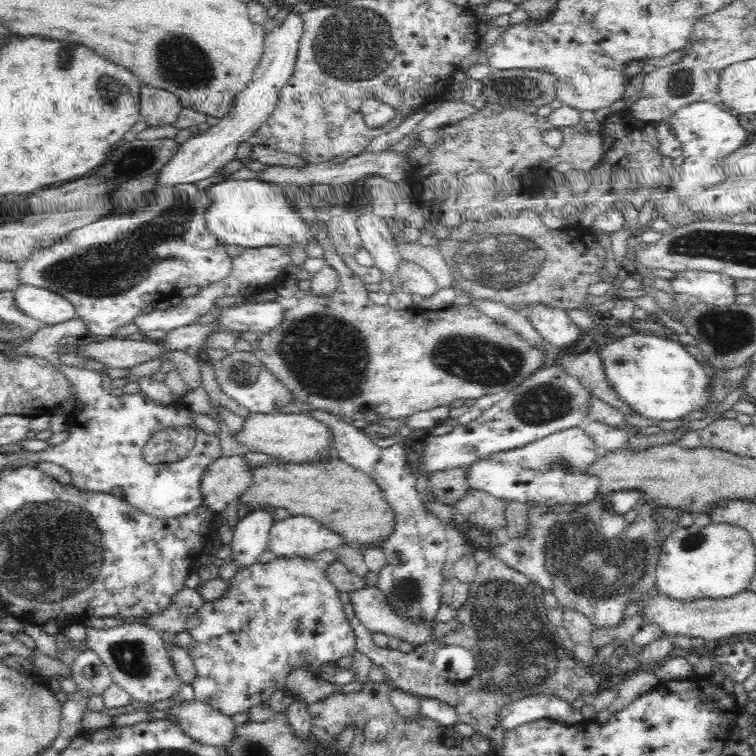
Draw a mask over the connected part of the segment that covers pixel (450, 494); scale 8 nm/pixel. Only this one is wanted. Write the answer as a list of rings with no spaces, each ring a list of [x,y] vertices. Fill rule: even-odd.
[[[467,468],[438,470],[430,474],[428,487],[435,501],[450,507],[468,492]]]

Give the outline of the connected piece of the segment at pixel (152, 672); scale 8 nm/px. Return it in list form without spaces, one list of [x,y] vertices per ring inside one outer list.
[[[123,623],[112,628],[85,626],[87,648],[93,650],[110,671],[113,682],[123,688],[131,701],[156,702],[173,698],[180,690],[181,680],[172,669],[162,634],[144,623]]]

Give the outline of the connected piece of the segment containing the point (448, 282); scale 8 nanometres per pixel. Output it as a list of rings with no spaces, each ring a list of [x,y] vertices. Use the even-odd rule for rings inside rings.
[[[400,242],[396,245],[403,260],[424,266],[434,277],[437,286],[441,286],[441,288],[452,287],[453,273],[450,271],[438,247],[434,245],[423,246],[416,242]]]

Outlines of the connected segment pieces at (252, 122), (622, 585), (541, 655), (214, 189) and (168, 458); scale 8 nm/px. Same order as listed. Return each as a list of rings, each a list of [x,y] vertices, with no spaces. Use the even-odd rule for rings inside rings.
[[[287,14],[285,21],[274,27],[265,38],[264,51],[258,66],[254,69],[250,82],[240,94],[236,95],[234,104],[228,114],[220,118],[219,123],[208,126],[203,134],[193,135],[184,143],[180,143],[172,158],[157,172],[158,186],[179,186],[178,184],[195,184],[198,180],[210,178],[219,168],[233,160],[237,146],[250,138],[260,125],[272,116],[282,87],[292,76],[296,64],[296,53],[300,48],[300,36],[303,31],[303,14]]]
[[[636,489],[616,491],[614,495],[614,506],[612,508],[605,507],[603,510],[603,517],[605,518],[603,522],[596,522],[596,524],[594,524],[592,520],[576,520],[576,522],[570,521],[567,525],[562,525],[559,528],[550,530],[548,541],[545,543],[547,559],[546,565],[554,579],[554,593],[558,599],[559,606],[566,607],[567,610],[576,610],[582,613],[595,627],[612,628],[618,626],[623,620],[622,617],[624,610],[626,610],[626,606],[628,606],[628,604],[632,604],[632,602],[641,600],[644,594],[649,592],[650,588],[655,586],[655,570],[663,545],[663,542],[660,541],[660,532],[663,526],[663,521],[656,511],[656,507],[658,506],[655,506],[654,503],[641,502],[641,499],[642,494],[640,494],[640,491]],[[630,510],[638,510],[638,516],[634,518],[634,522],[623,520],[624,516],[630,512]]]
[[[498,557],[484,559],[477,566],[475,579],[469,583],[469,595],[465,603],[457,609],[459,618],[456,630],[450,631],[447,635],[438,640],[422,643],[409,653],[403,653],[398,649],[378,648],[372,642],[372,632],[370,632],[356,618],[352,603],[350,602],[350,593],[338,592],[342,609],[346,620],[350,623],[354,631],[355,650],[368,656],[370,662],[374,665],[380,665],[385,671],[386,681],[393,688],[416,695],[417,697],[430,697],[438,699],[448,706],[455,709],[459,721],[469,724],[476,732],[485,737],[492,745],[491,753],[499,755],[502,742],[507,730],[498,723],[498,712],[507,704],[522,700],[526,696],[553,694],[558,698],[563,698],[569,704],[578,698],[584,698],[587,694],[595,694],[598,684],[601,680],[598,668],[587,669],[578,664],[573,657],[570,657],[561,646],[561,640],[556,632],[557,626],[547,618],[547,608],[540,604],[543,599],[543,589],[540,586],[534,586],[527,576],[510,568],[504,561]],[[448,644],[463,646],[471,651],[475,657],[475,674],[470,680],[461,682],[450,682],[443,678],[433,666],[433,656],[435,650],[448,646]]]
[[[258,179],[232,180],[212,183],[203,191],[210,204],[205,212],[208,230],[223,246],[260,248],[263,246],[288,246],[298,244],[303,248],[314,238],[312,225],[292,209],[282,186]]]
[[[169,427],[152,434],[145,444],[143,460],[152,465],[184,460],[196,444],[195,432],[190,427]]]

